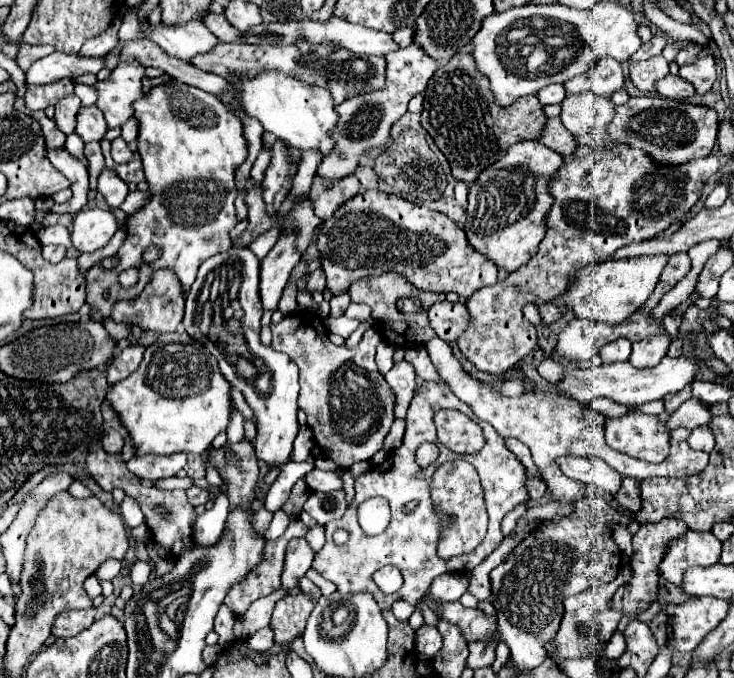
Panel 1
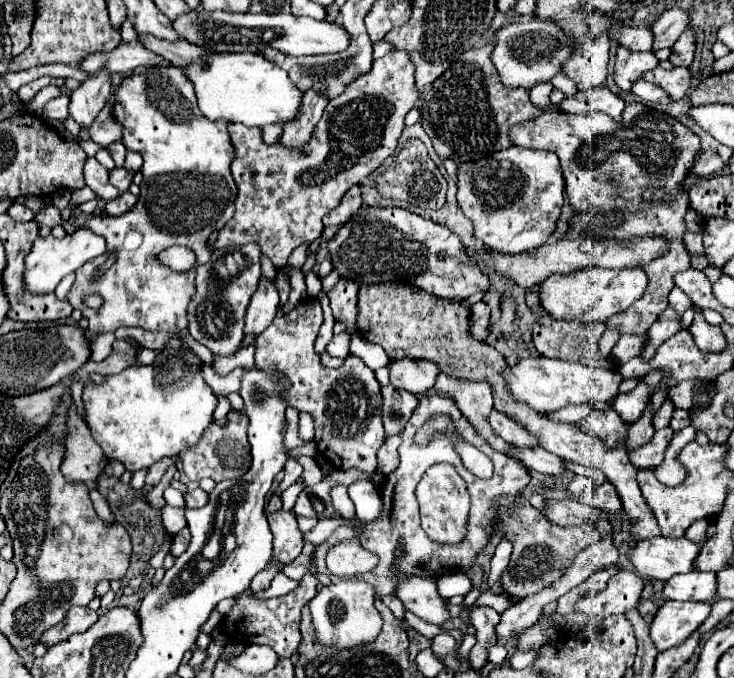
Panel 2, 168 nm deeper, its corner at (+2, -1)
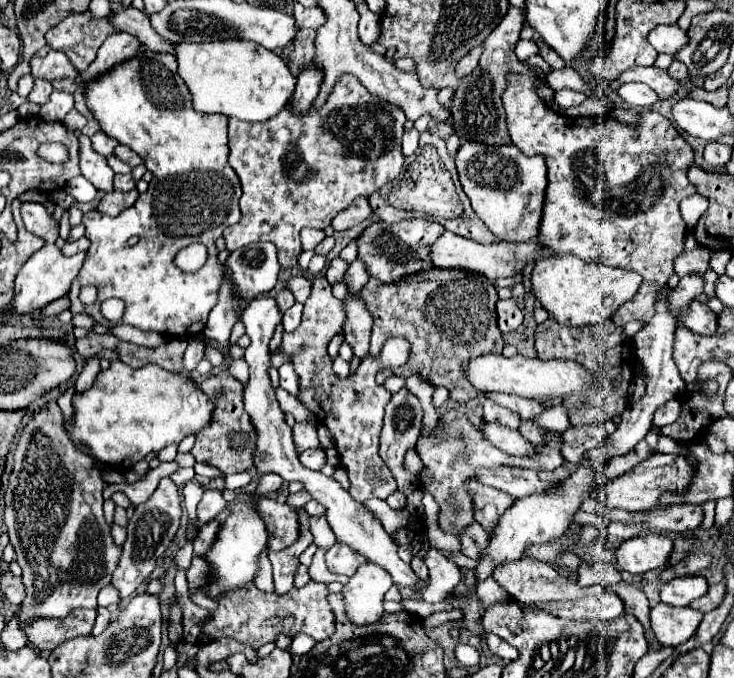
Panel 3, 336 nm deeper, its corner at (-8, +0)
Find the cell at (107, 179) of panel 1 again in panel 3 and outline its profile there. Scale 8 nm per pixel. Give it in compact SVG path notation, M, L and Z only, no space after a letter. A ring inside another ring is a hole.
M79 136L79 166L81 174L101 192L113 192L113 170L107 166L107 160L91 150L91 140L87 136Z

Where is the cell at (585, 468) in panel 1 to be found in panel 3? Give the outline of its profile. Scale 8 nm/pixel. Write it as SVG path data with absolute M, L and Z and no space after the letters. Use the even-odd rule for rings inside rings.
M481 422L481 430L483 436L497 446L499 450L507 452L507 454L519 454L519 456L531 456L535 452L535 446L531 446L521 434L519 430L511 430L499 424L491 424L491 422Z

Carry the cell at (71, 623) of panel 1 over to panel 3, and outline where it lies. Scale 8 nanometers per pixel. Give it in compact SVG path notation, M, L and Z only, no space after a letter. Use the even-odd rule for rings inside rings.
M73 610L67 618L33 618L31 622L21 620L23 630L27 632L29 644L39 650L55 650L59 644L77 638L89 636L95 624L97 610Z

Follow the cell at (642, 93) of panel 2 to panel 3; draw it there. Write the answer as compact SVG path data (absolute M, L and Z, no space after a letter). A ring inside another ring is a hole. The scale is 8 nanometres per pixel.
M629 82L629 84L623 84L617 94L623 98L623 102L631 104L631 106L649 106L653 102L657 102L657 94L647 86L647 84L637 84L637 82Z

